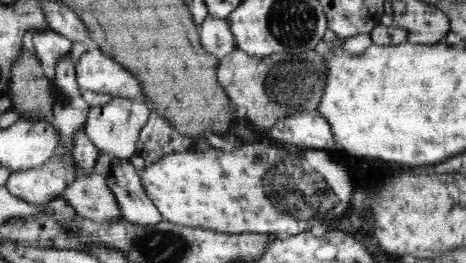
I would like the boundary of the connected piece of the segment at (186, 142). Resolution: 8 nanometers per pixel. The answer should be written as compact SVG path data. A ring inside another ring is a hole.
M151 112L146 125L140 132L135 153L143 157L148 164L157 162L162 156L168 154L191 151L195 145L193 139L188 137L184 139L166 121L165 117L160 117L158 113Z

